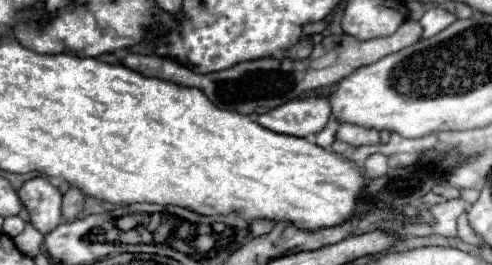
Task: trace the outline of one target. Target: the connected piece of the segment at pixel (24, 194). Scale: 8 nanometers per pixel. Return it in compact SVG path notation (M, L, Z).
M45 176L27 180L19 188L19 198L31 216L31 224L49 234L61 222L61 192Z

